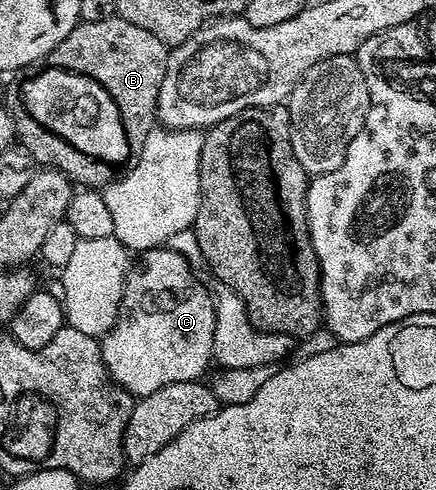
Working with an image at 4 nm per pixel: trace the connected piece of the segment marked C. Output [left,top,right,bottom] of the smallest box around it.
[101,247,216,423]

